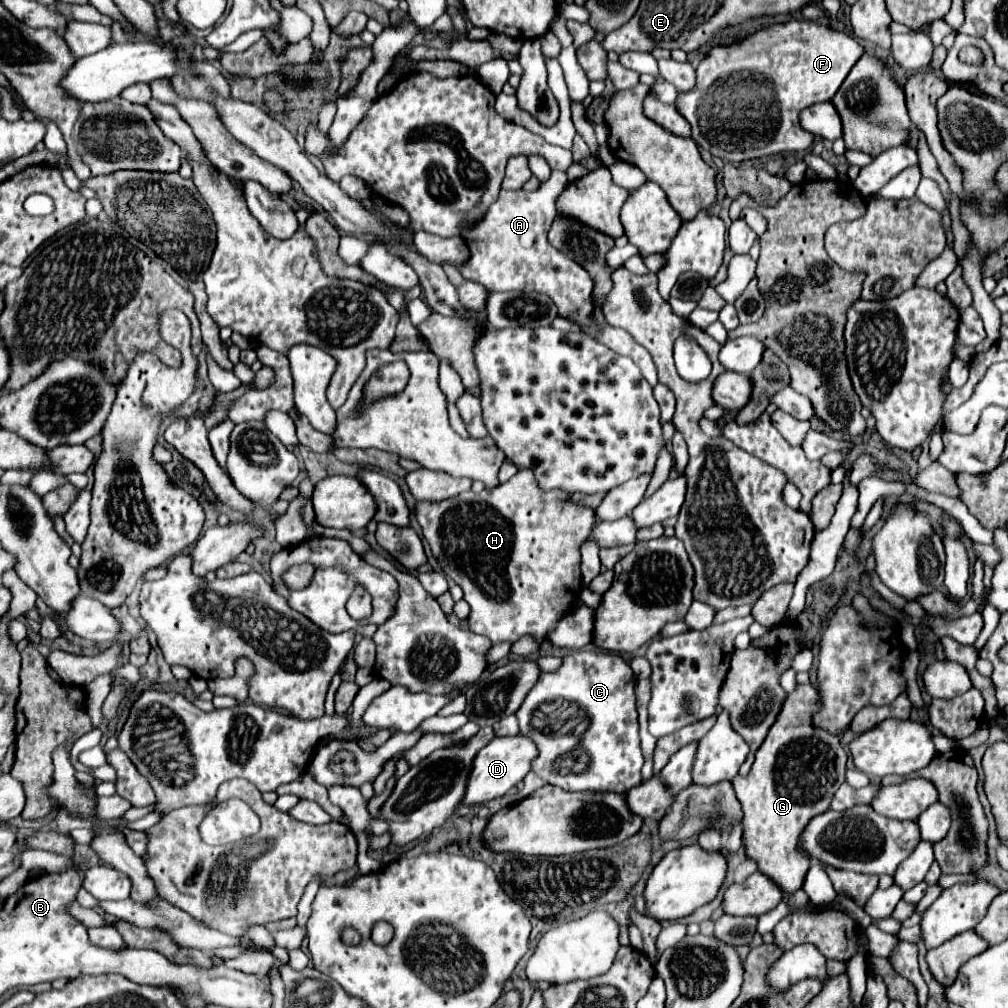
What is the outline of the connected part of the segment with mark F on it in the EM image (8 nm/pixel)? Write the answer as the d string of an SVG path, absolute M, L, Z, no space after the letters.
M787 21L761 29L731 47L713 47L697 67L697 83L691 91L679 93L675 109L683 115L693 135L691 139L707 149L711 155L721 157L725 163L741 163L763 155L783 151L805 151L813 145L813 135L801 129L799 113L815 103L831 101L851 67L859 61L865 49L847 33L831 29L817 21Z

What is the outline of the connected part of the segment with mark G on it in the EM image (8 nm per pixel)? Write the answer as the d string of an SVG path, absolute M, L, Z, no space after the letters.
M811 683L797 685L797 689L785 697L773 727L757 749L749 775L731 781L743 809L747 855L757 861L759 871L777 881L787 895L801 889L809 869L809 857L797 853L801 829L805 829L815 815L829 809L833 793L845 783L847 753L837 737L829 737L811 725L813 709L817 709L817 689Z

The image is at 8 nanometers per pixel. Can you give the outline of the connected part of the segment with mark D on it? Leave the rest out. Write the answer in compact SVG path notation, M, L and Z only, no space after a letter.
M509 735L509 737L495 737L489 741L487 747L483 747L477 755L477 761L473 763L473 773L469 775L469 789L465 791L463 805L475 805L485 803L495 797L503 797L507 791L511 791L523 777L531 771L531 763L537 757L537 745L525 737L525 735Z

